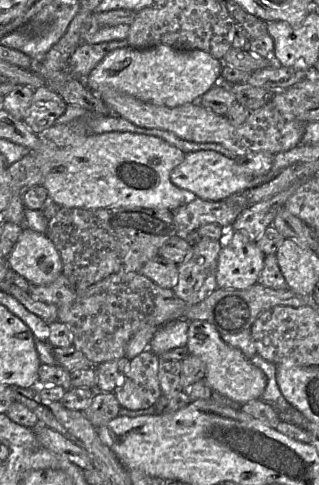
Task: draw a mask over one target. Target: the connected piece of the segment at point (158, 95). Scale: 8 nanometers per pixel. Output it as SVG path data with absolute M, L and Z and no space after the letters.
M167 45L140 50L127 46L108 53L83 82L90 90L114 88L144 102L174 107L197 102L220 82L221 69L222 61L203 50L177 50Z

